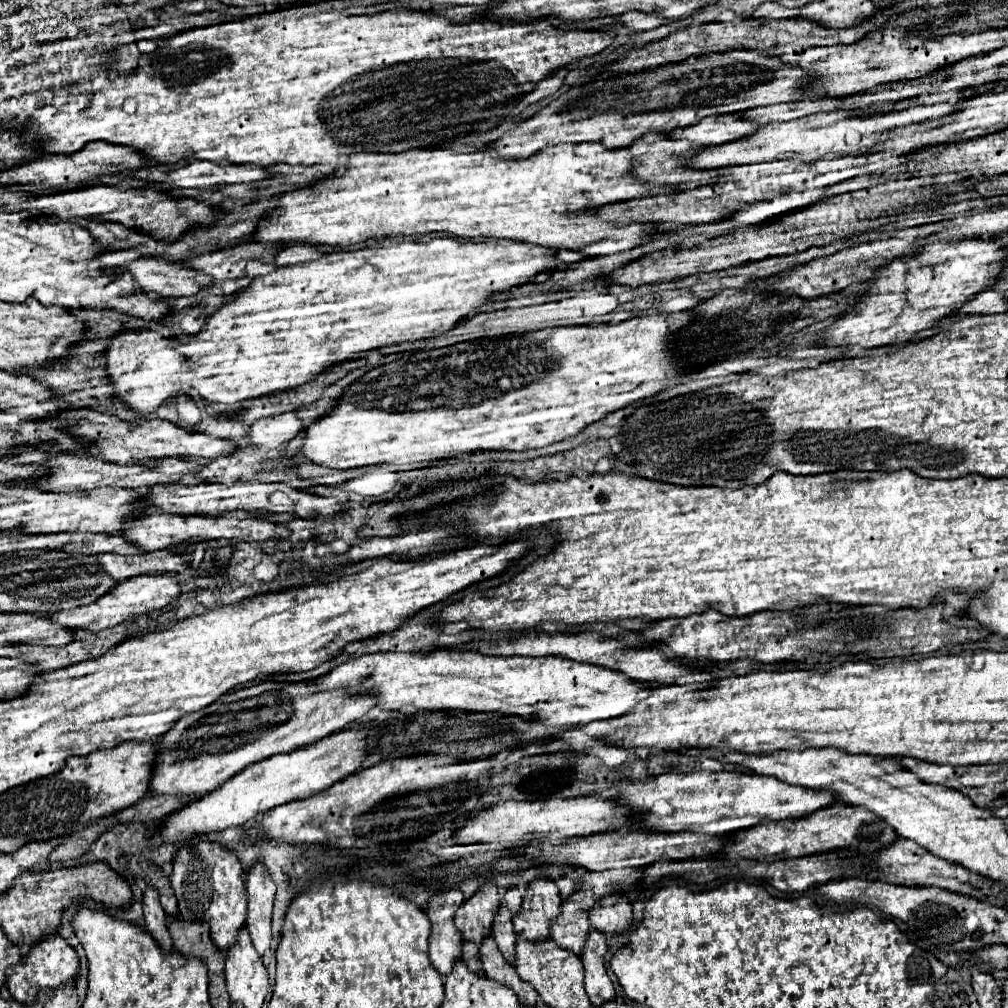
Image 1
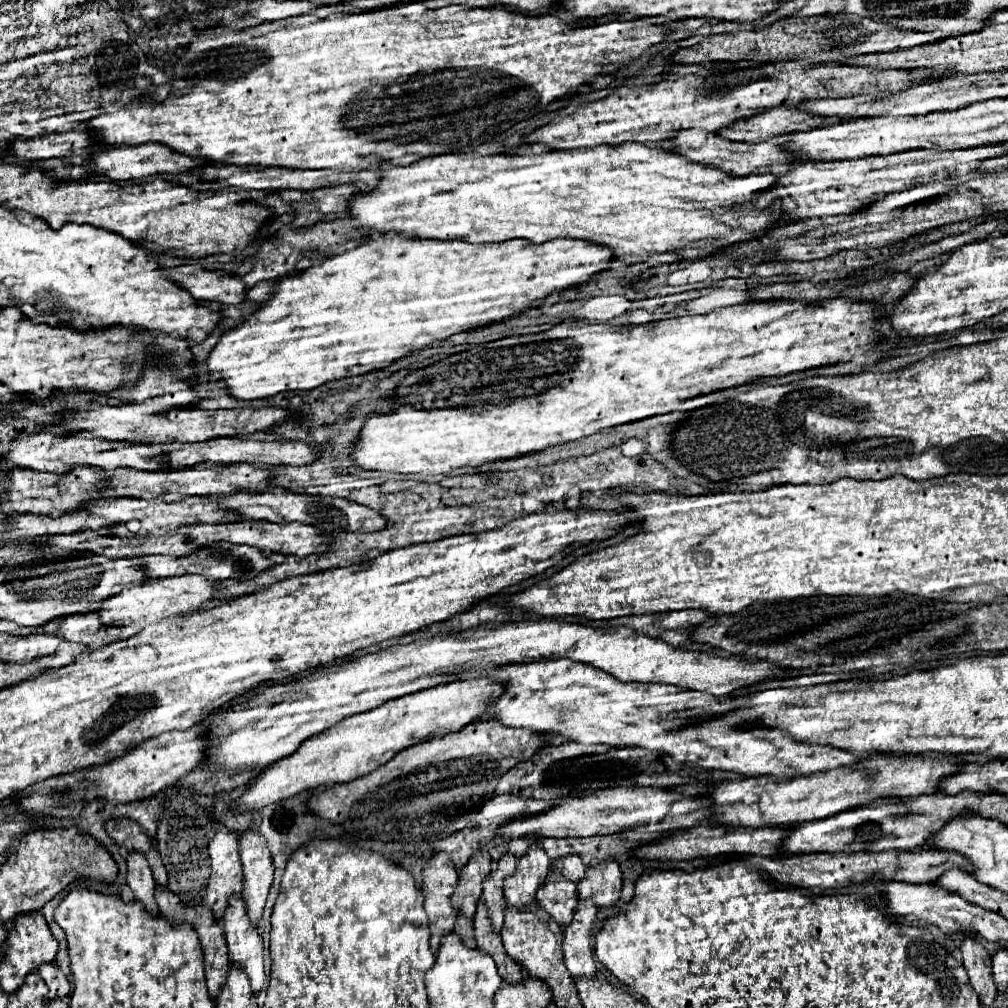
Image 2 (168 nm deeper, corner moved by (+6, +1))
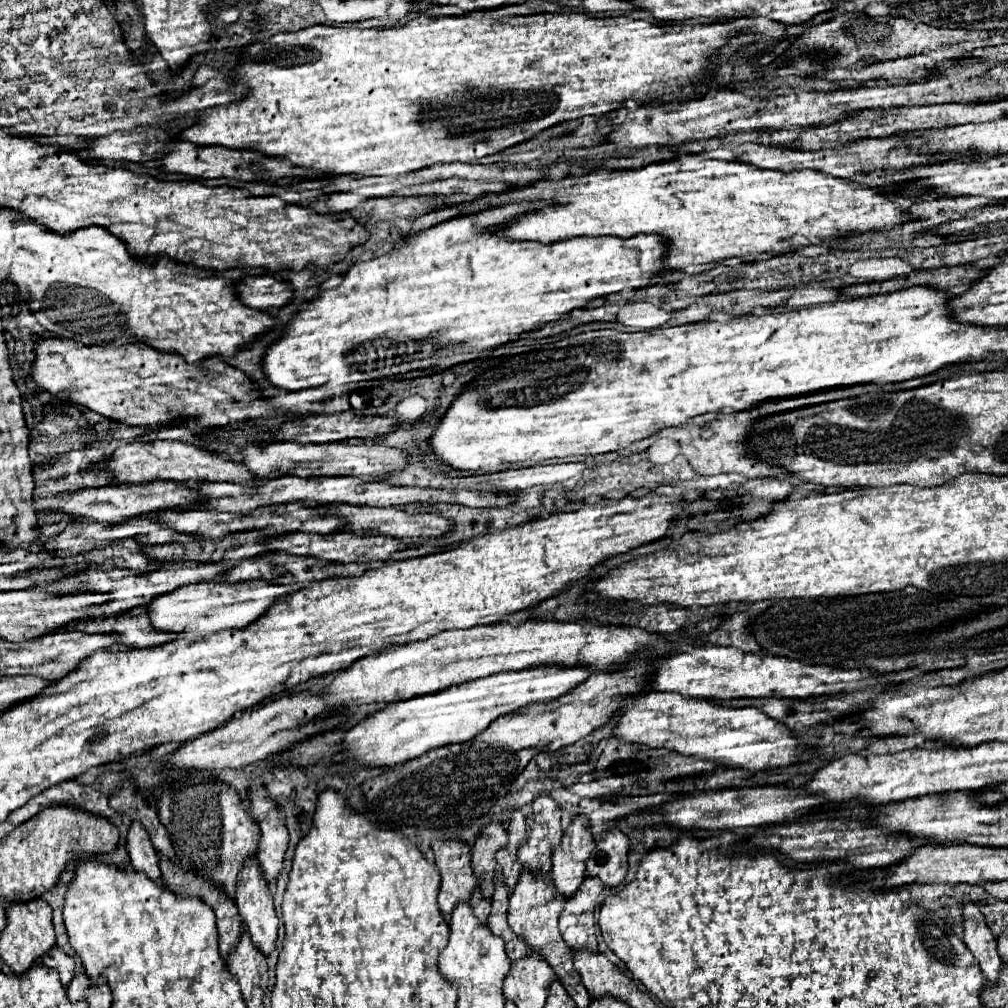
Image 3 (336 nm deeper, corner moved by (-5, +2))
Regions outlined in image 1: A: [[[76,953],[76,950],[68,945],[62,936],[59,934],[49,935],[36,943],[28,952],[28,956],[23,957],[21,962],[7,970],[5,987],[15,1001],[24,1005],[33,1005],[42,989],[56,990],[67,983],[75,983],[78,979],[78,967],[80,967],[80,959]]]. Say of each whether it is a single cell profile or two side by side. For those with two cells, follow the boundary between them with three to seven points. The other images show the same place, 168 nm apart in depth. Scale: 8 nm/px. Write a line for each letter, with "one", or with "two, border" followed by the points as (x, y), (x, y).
A: one

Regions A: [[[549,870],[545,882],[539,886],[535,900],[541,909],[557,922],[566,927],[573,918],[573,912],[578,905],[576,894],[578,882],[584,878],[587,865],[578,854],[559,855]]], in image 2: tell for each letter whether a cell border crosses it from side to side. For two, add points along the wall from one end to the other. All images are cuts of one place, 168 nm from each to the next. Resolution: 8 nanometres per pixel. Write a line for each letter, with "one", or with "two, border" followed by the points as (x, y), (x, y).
A: one

